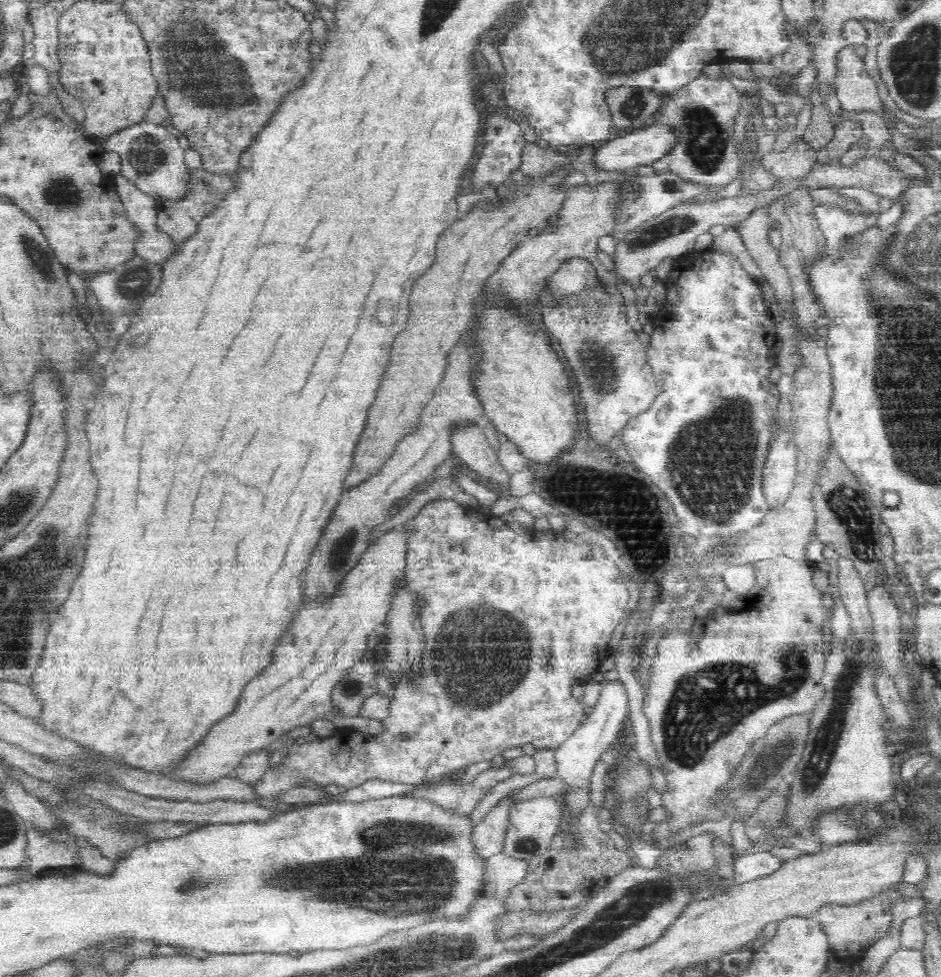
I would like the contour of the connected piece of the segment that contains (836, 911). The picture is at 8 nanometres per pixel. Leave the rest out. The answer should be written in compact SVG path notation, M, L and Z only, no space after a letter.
M887 889L854 904L825 904L820 906L811 916L816 919L824 934L826 934L831 950L842 955L852 956L853 954L859 956L863 951L867 950L867 941L871 939L878 940L887 936L890 923L893 920L890 904L893 899L899 897L905 896L900 896L893 889Z

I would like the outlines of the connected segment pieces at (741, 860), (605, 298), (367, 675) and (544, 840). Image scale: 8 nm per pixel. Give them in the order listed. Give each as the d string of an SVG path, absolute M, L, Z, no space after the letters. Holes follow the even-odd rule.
M763 851L736 857L734 863L734 880L737 884L742 884L772 874L782 866L783 862L772 855L772 852Z
M590 287L577 295L550 301L545 288L539 296L548 334L556 336L578 382L580 404L586 406L582 414L588 416L586 432L600 450L619 434L629 418L644 412L659 392L654 373L647 363L644 344L628 324L624 303L602 292L599 287ZM596 302L605 304L599 314L594 309Z
M362 660L340 679L331 692L331 702L337 704L347 716L356 716L368 696L378 691L374 664Z
M542 797L512 804L508 812L508 824L506 824L506 834L504 834L504 842L502 842L502 853L522 861L544 854L552 839L557 837L561 822L562 806L558 798Z

